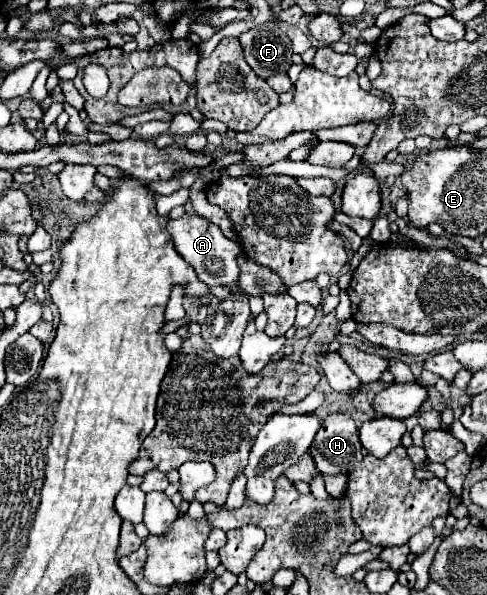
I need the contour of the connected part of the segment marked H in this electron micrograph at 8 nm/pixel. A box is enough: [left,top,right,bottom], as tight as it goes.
[310,414,362,474]

